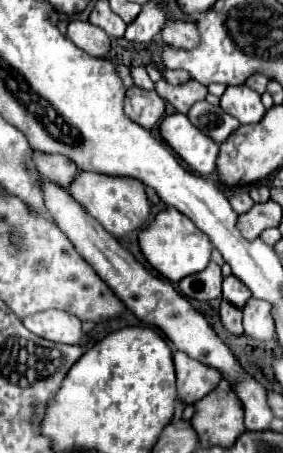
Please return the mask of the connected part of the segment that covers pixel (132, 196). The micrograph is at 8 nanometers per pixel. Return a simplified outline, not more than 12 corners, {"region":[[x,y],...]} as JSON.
{"region":[[79,172],[71,196],[113,236],[149,220],[135,178]]}

